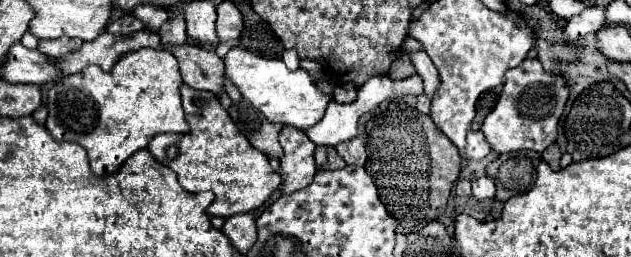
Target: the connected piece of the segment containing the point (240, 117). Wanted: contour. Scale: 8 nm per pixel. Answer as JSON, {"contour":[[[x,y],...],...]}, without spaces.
{"contour":[[[241,99],[233,109],[235,125],[249,139],[249,143],[253,147],[263,151],[265,155],[273,155],[279,159],[283,155],[283,149],[281,149],[277,137],[279,137],[279,131],[283,125],[263,121],[263,117],[259,117],[259,111],[251,109],[251,105],[245,105],[245,103],[247,101]]]}

